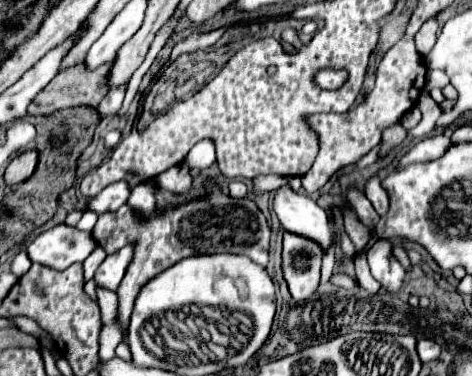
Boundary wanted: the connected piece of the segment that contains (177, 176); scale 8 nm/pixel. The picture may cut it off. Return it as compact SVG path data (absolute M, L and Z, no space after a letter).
M181 164L181 166L173 166L171 170L165 170L157 178L157 184L171 194L187 194L193 186L193 180L189 176L189 166Z

